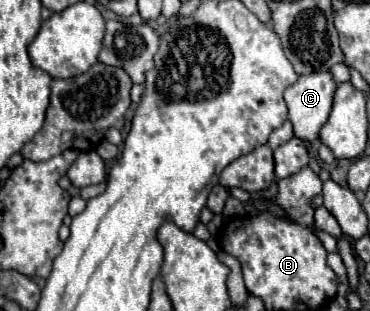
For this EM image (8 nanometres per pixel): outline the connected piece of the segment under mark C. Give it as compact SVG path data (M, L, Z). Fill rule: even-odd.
M330 71L302 75L294 85L284 91L286 105L290 109L290 121L294 135L302 141L318 137L324 121L328 121L336 81Z

